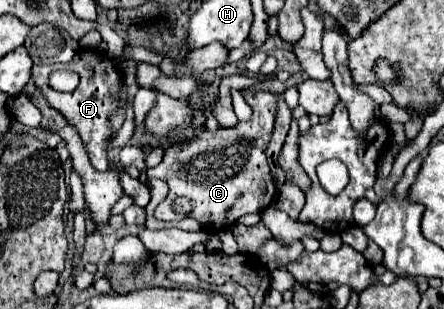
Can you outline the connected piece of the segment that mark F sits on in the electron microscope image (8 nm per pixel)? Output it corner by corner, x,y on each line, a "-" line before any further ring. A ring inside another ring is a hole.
79,47
75,57
69,63
63,63
57,67
33,67
31,69
31,77
35,81
35,87
47,99
47,103
53,109
57,109
65,117
67,123
71,123
75,127
75,131
79,133
79,137
85,145
85,151
89,155
91,165
97,171
107,171
107,147
109,147
109,139
111,139
109,119
119,105
119,81
121,81
121,73
119,73
117,63
109,55
103,55
103,53
105,51
101,51
101,49
-
55,69
71,69
71,71
77,71
81,75
81,81
73,93
57,93
57,91
49,89
47,79
49,79
49,73

